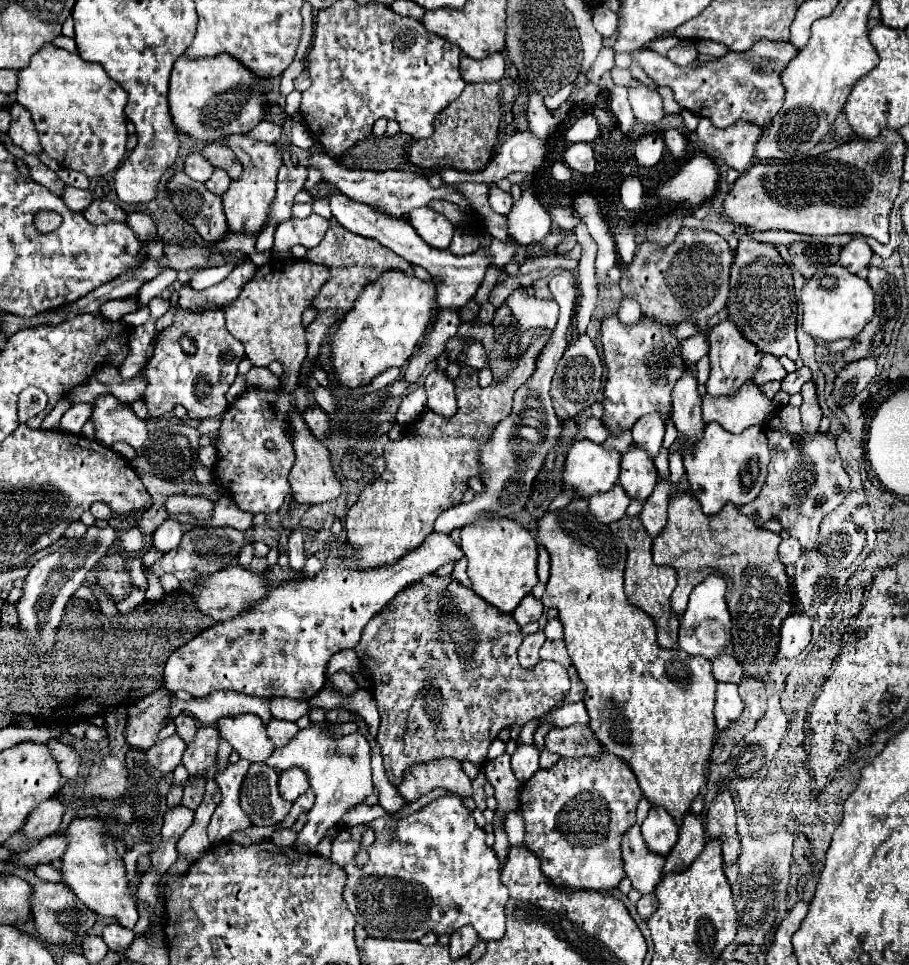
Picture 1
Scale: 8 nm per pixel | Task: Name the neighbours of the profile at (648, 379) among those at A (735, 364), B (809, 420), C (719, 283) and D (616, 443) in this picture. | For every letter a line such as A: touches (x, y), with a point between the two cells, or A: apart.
A: apart
B: apart
C: touches (658, 321)
D: touches (621, 431)

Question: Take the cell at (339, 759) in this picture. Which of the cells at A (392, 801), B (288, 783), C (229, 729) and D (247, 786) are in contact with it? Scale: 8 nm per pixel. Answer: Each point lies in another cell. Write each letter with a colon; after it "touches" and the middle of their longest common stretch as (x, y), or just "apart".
A: touches (371, 766)
B: touches (303, 769)
C: touches (270, 755)
D: touches (272, 767)

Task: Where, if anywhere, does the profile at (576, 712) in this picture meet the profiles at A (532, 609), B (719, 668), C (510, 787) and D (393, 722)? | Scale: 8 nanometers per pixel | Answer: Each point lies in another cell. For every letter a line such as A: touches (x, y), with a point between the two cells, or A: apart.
A: apart
B: apart
C: apart
D: touches (553, 709)

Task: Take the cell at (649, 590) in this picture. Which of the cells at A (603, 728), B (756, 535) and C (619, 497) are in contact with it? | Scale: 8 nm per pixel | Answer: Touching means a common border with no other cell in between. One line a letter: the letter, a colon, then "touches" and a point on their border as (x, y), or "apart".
A: touches (626, 593)
B: touches (675, 573)
C: touches (617, 520)

